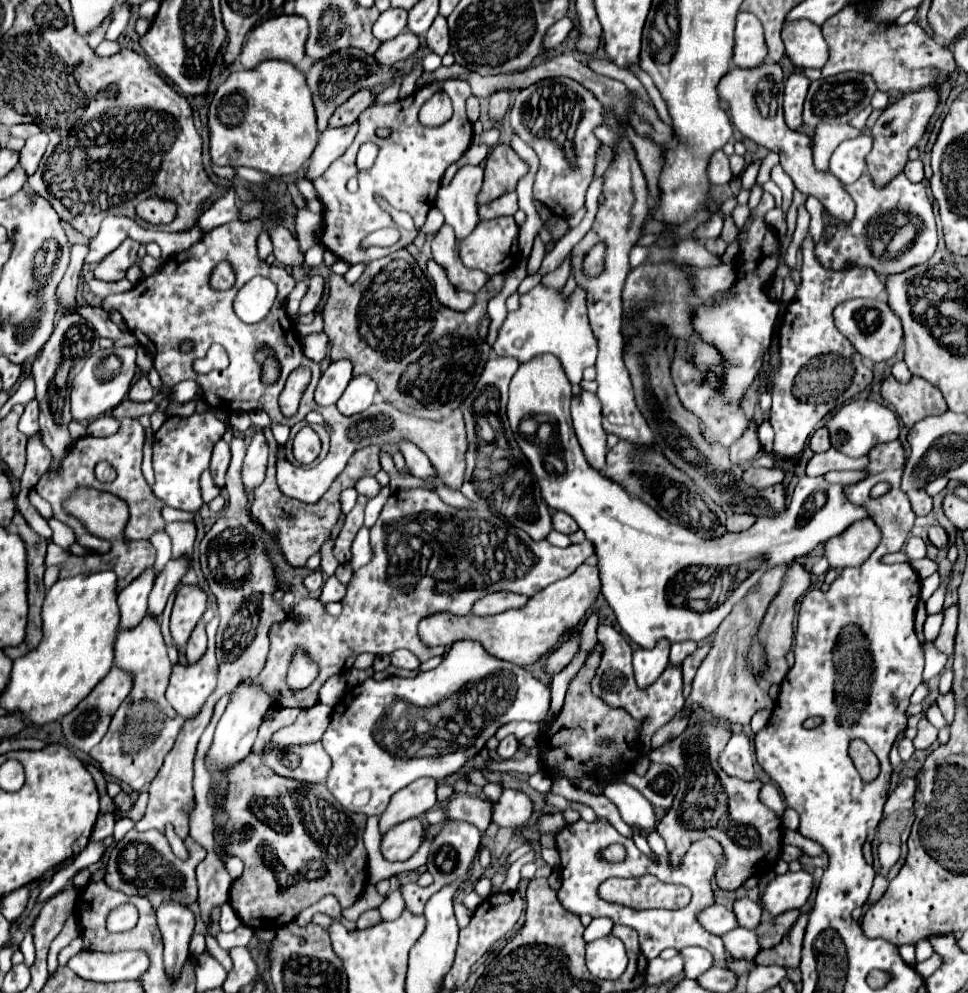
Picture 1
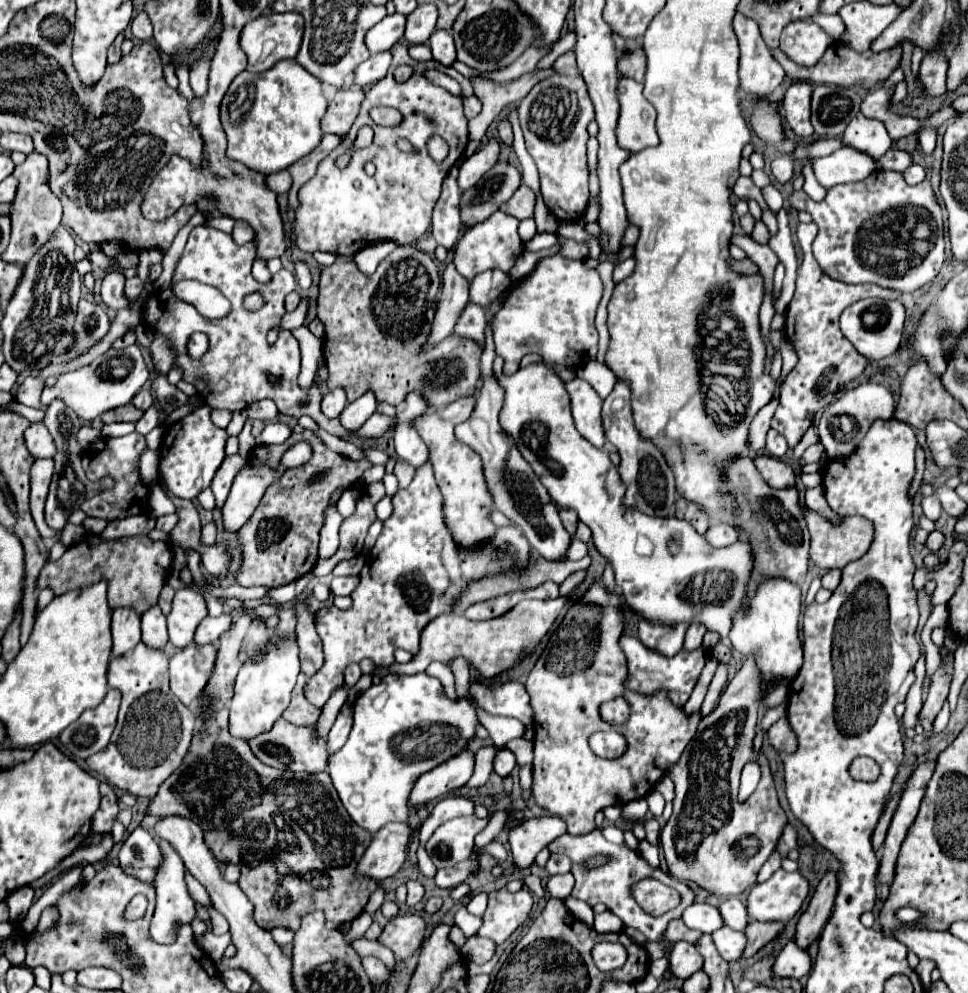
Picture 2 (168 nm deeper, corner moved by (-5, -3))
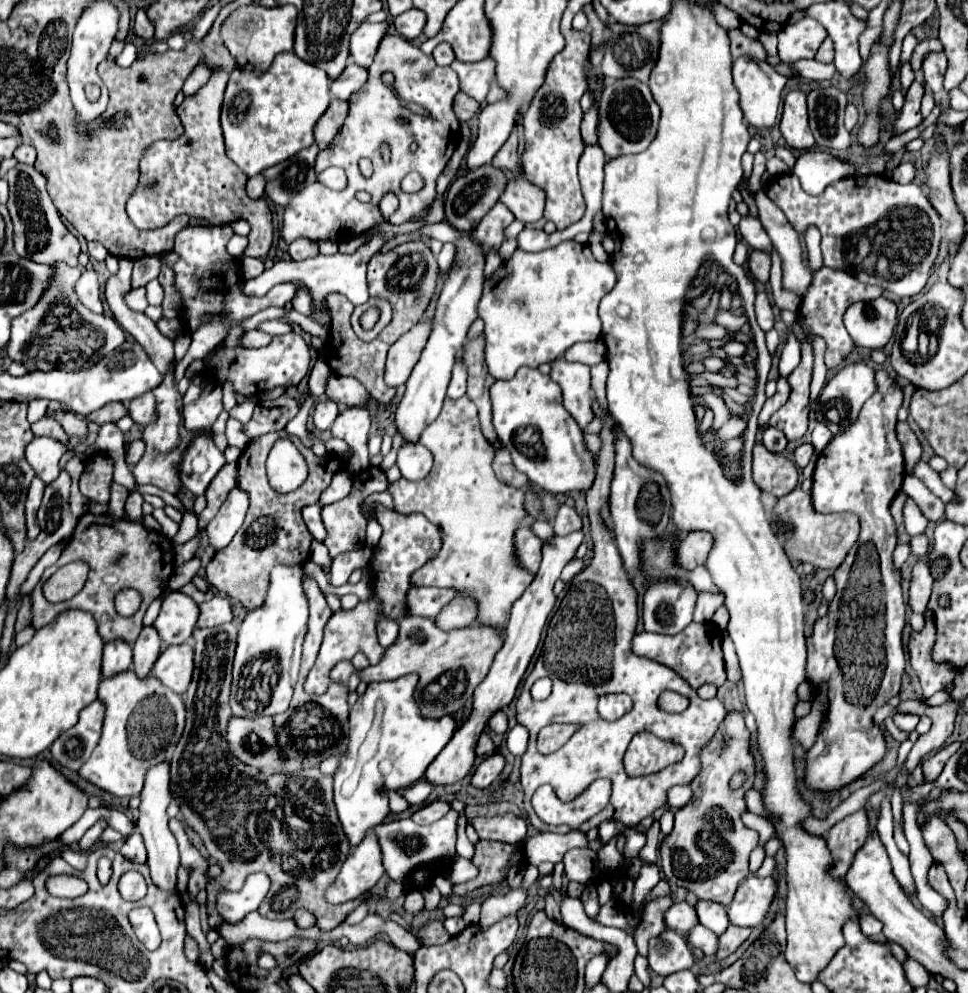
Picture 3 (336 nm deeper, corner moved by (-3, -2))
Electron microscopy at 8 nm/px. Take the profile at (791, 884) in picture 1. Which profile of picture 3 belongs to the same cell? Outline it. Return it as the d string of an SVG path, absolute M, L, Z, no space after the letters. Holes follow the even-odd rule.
M749 875L737 889L729 909L727 917L731 925L737 927L755 927L763 921L767 915L767 909L775 895L775 883L771 877L753 877Z

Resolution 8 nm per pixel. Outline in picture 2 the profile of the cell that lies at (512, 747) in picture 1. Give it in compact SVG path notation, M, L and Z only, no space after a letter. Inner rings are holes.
M509 748L499 750L497 756L495 756L495 762L493 762L493 770L495 770L501 778L505 778L505 776L509 776L509 772L511 772L513 768L515 768L515 754L513 754Z

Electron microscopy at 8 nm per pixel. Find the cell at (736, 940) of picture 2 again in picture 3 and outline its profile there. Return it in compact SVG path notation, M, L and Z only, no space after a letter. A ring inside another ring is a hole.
M701 925L693 927L689 933L687 933L687 943L691 947L697 947L701 949L705 955L715 955L715 945L717 945L719 937L715 933L711 933L709 929L703 929Z

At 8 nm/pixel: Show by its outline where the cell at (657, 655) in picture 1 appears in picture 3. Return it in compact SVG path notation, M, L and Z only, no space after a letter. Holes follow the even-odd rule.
M663 577L655 581L643 599L643 627L651 633L675 635L693 621L697 591L683 581Z

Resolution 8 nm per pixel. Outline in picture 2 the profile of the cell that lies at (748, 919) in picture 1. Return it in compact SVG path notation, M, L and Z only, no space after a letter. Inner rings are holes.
M729 898L719 906L719 912L725 920L725 924L733 930L745 930L745 926L749 924L749 916L745 910L745 904L739 898Z

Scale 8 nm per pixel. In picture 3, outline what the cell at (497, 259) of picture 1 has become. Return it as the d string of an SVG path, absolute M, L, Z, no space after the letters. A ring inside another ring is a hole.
M497 201L491 211L479 221L479 225L473 229L473 237L477 241L481 241L485 253L487 249L499 249L499 245L503 243L503 229L513 223L513 213L501 203Z

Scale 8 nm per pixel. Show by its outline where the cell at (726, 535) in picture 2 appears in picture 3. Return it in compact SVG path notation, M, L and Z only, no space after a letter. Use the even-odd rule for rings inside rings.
M691 531L679 541L679 547L675 549L675 563L681 569L691 571L705 563L709 551L711 551L711 535L703 531Z

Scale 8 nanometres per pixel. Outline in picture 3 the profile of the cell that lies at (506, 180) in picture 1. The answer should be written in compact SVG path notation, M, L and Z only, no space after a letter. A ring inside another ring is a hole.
M491 165L471 169L469 173L457 177L453 181L453 185L449 187L447 199L445 199L445 219L447 219L447 223L453 225L455 229L461 229L461 231L473 231L475 225L481 221L481 217L499 201L499 197L503 193L503 185L507 185L507 179L503 175L503 171L499 171Z

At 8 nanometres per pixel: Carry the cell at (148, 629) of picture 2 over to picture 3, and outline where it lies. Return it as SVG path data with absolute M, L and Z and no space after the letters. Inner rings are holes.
M143 627L139 639L133 645L133 671L139 679L151 675L151 667L155 665L161 653L161 639L155 633L155 627Z

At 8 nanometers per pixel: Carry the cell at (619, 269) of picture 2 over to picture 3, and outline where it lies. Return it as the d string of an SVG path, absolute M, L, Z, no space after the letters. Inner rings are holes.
M563 241L551 249L543 249L543 251L537 251L537 253L529 253L529 251L523 251L523 249L517 249L507 261L503 261L503 265L485 281L483 285L483 295L481 295L481 301L479 301L479 317L485 321L485 363L489 367L489 373L495 377L495 379L511 379L515 375L515 371L519 367L539 367L541 363L551 363L553 359L557 359L559 355L563 355L569 347L573 347L575 343L579 341L593 341L601 335L601 319L599 319L599 313L597 313L597 307L599 307L599 301L613 289L615 285L615 271L611 269L609 263L599 263L589 245L581 245L577 241Z

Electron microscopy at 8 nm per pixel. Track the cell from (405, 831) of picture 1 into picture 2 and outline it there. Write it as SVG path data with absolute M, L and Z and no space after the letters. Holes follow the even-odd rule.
M397 822L383 826L369 848L365 850L359 870L365 876L371 876L375 880L383 880L389 876L395 876L399 868L405 864L407 848L411 842L413 828L407 822Z

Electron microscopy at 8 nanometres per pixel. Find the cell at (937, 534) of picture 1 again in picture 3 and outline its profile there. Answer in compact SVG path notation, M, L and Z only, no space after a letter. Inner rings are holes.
M915 535L915 537L911 537L909 545L911 545L911 553L913 555L923 557L927 553L927 549L929 549L929 539L925 535Z

